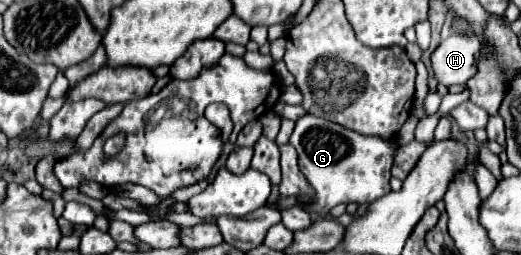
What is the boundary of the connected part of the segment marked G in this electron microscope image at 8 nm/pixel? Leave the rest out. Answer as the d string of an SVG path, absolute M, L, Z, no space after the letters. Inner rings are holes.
M304 114L302 118L296 120L290 144L298 152L300 170L302 174L306 174L306 180L312 186L314 196L308 204L304 202L302 206L295 198L279 197L277 203L279 211L299 205L310 214L326 216L330 208L334 208L336 204L350 204L350 202L366 204L390 192L390 168L396 154L392 138L364 136L336 122Z

